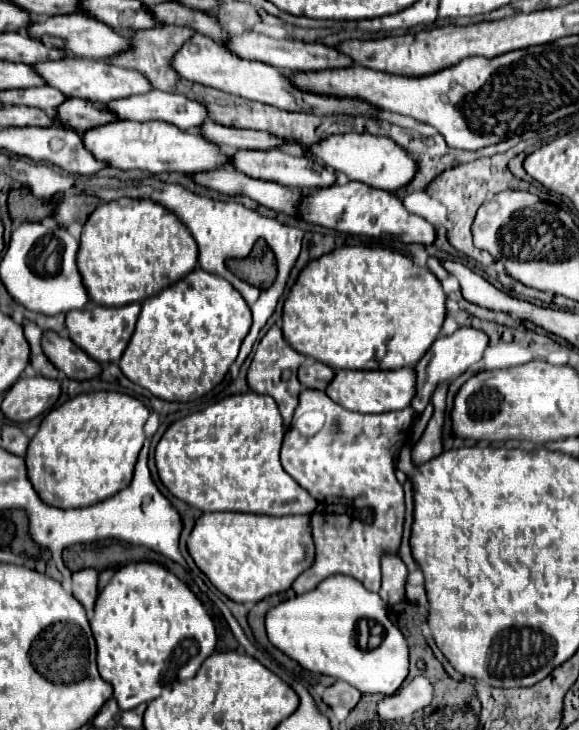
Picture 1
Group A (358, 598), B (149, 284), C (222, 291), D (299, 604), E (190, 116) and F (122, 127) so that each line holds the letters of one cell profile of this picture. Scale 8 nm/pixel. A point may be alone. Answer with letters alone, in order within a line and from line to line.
A D
B
C
E
F

